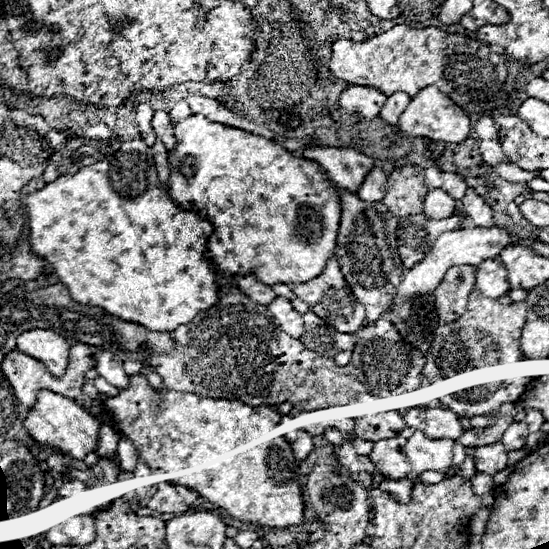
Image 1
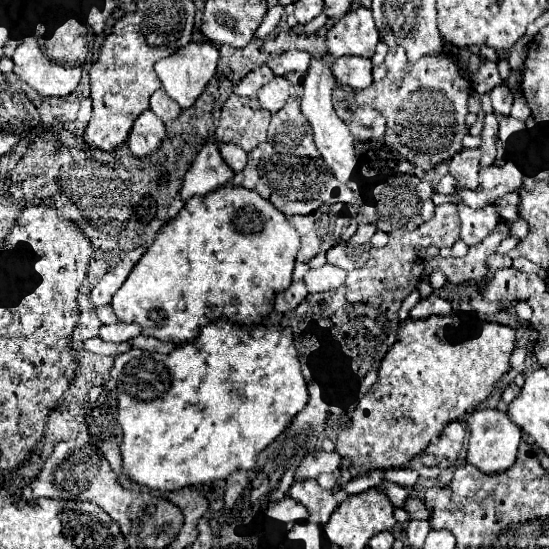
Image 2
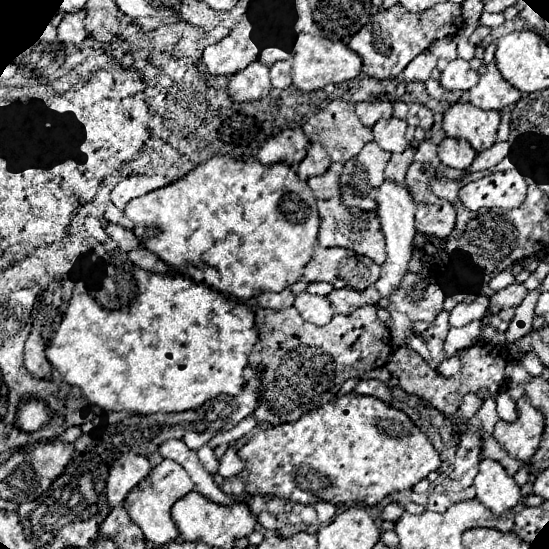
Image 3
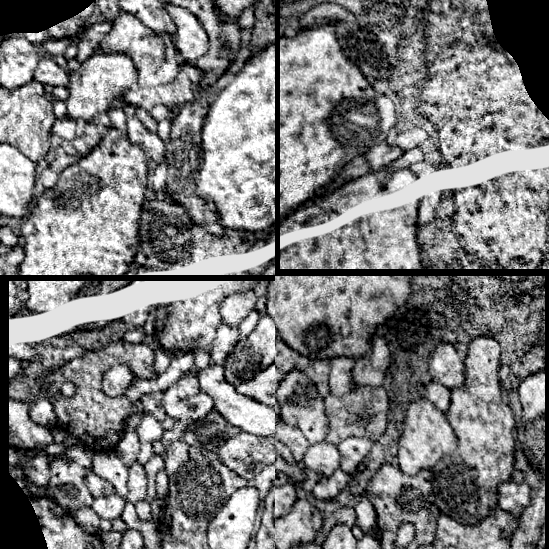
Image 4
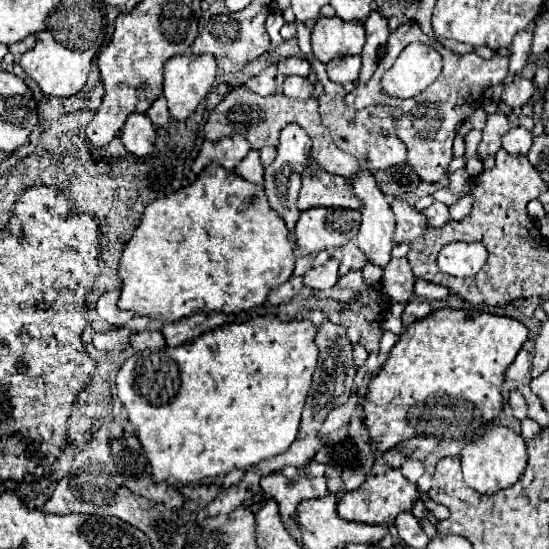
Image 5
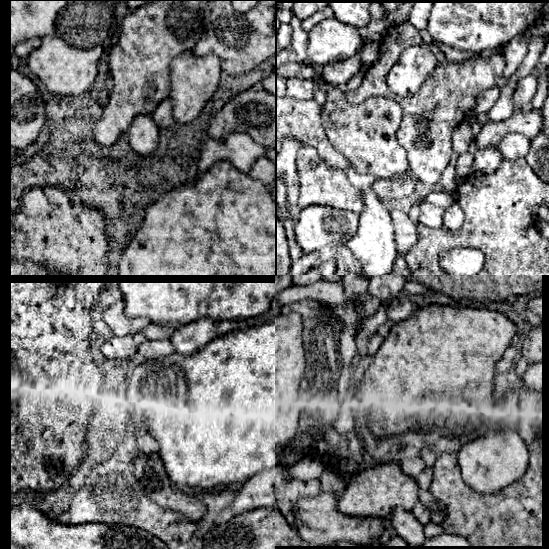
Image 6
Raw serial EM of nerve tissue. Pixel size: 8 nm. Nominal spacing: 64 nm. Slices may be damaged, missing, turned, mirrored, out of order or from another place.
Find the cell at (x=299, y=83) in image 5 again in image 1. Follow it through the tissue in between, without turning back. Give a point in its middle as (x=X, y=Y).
(x=439, y=205)

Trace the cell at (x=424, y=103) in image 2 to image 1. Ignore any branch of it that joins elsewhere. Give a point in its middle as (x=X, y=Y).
(x=474, y=357)

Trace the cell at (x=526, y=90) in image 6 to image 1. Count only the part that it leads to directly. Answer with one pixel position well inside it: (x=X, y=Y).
(x=517, y=434)

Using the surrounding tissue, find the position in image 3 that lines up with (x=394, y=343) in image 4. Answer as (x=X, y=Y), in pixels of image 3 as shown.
(x=261, y=137)

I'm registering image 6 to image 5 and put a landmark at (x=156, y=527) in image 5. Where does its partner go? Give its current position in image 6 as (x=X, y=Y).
(x=171, y=535)

